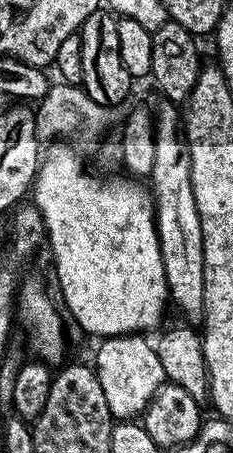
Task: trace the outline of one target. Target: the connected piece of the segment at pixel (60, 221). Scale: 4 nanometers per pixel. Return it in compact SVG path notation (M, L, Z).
M54 142L48 150L39 159L31 188L31 203L41 214L41 225L47 232L47 247L49 243L53 267L57 270L57 287L61 290L60 302L63 307L65 302L68 318L73 318L87 334L96 337L136 335L149 333L145 331L152 327L160 328L169 290L159 253L152 194L144 186L141 188L142 184L136 178L100 179L85 171L82 156L64 142Z

